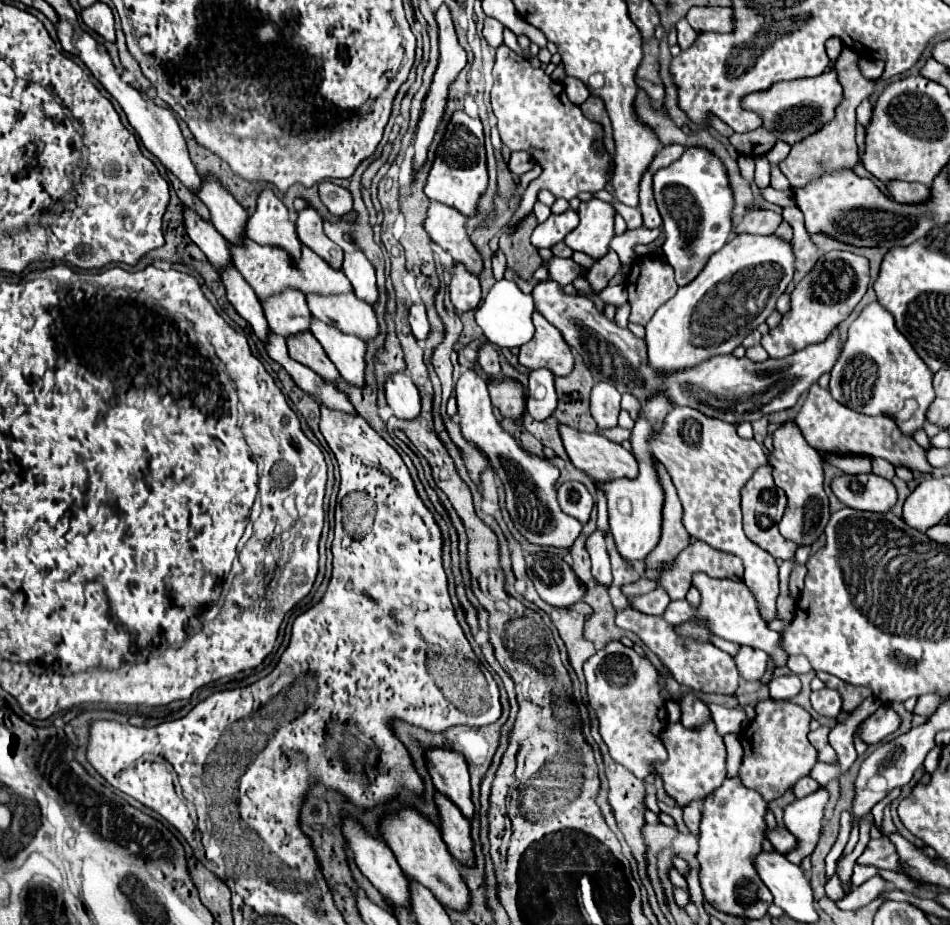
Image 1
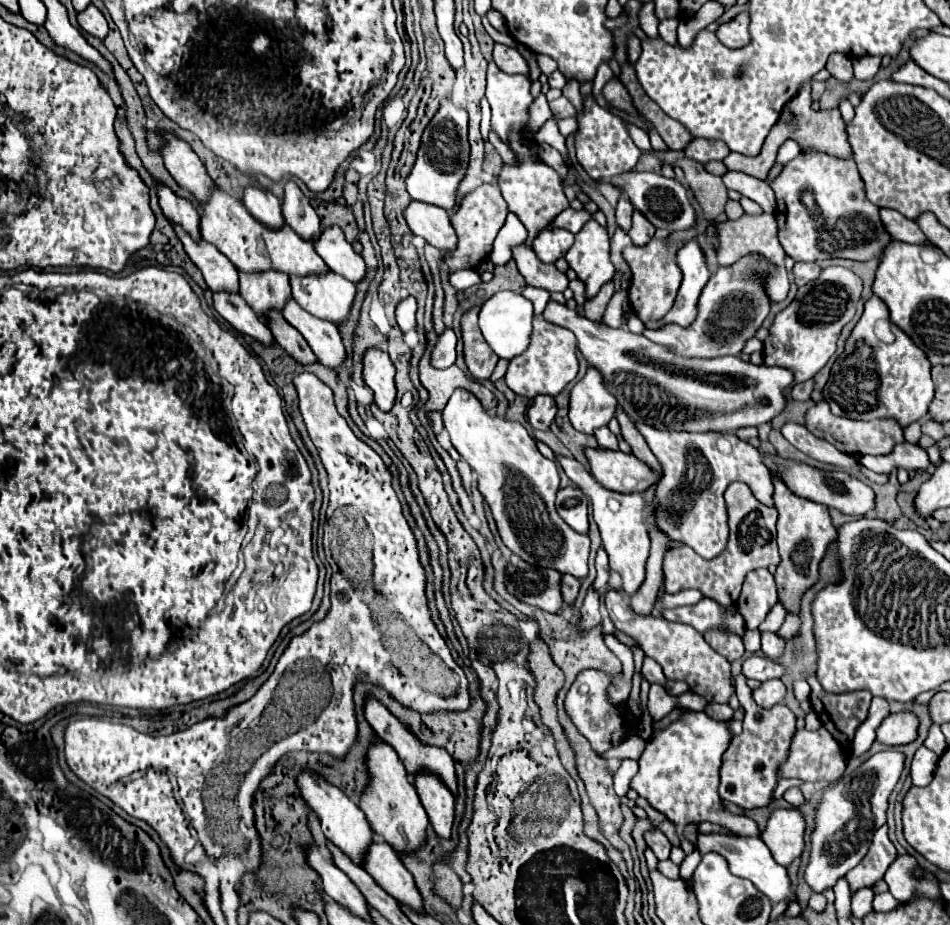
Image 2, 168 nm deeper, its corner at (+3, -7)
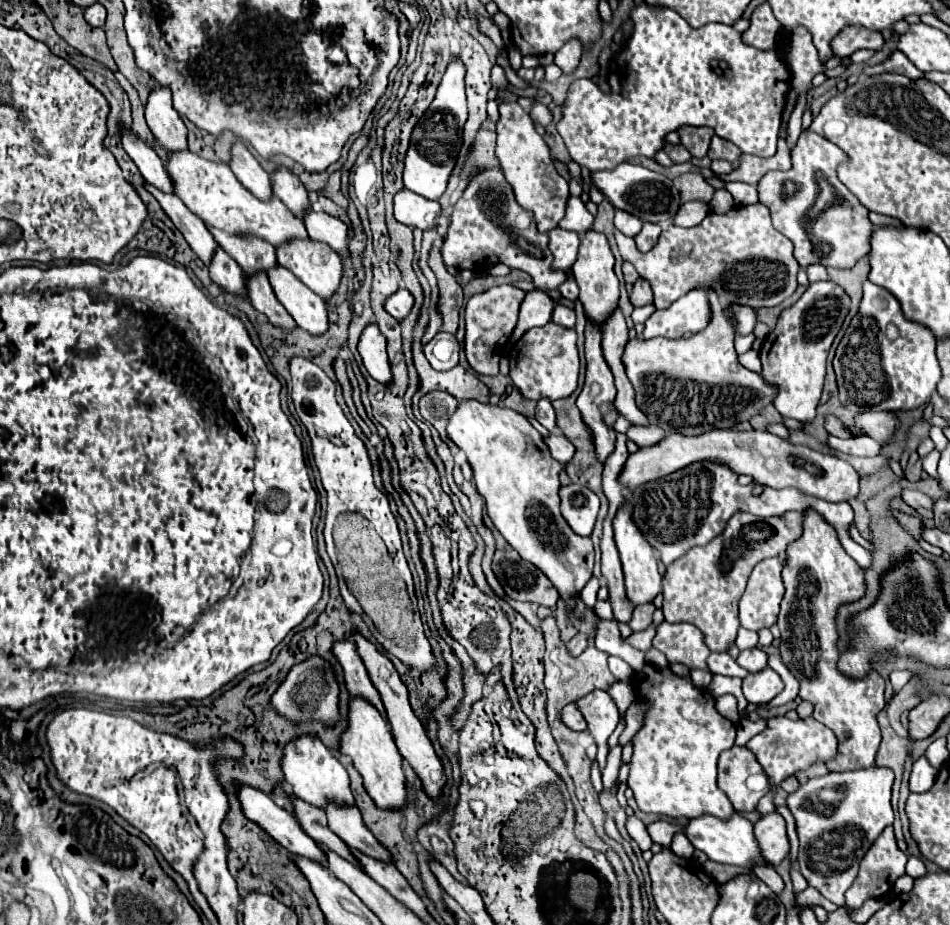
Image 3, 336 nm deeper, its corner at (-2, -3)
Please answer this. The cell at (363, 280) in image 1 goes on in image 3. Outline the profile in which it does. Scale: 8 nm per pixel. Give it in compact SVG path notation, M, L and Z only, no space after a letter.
M311 208L303 216L303 222L311 240L331 246L341 258L349 256L349 230L339 218L329 216L319 208Z

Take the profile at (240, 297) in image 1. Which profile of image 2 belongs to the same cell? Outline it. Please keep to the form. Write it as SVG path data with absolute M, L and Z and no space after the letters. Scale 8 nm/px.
M172 224L172 228L180 238L180 242L184 244L184 250L190 256L190 260L200 268L212 292L218 292L218 290L238 292L238 270L222 252L216 250L216 246L208 244L206 240L194 240L178 224Z

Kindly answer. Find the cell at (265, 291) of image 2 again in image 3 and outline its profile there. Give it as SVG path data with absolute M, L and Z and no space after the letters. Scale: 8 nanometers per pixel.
M209 228L209 230L217 236L219 246L243 268L245 276L251 278L259 272L269 272L279 266L275 248L271 244L265 244L263 240L229 236L227 232L215 232L215 228Z

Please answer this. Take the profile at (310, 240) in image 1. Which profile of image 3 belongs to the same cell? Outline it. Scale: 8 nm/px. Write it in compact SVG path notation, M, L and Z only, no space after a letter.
M279 168L271 180L273 180L273 192L275 192L275 196L295 216L303 218L303 214L311 208L311 202L309 202L309 192L301 184L301 180L293 172L289 172L287 168Z

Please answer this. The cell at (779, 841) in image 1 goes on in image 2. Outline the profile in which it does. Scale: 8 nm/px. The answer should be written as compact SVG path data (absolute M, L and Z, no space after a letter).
M684 710L678 720L650 736L638 760L640 768L630 782L630 788L676 826L712 822L740 836L760 836L752 818L728 812L718 796L722 754L726 752L730 740L732 732L728 728L728 720L720 722L710 718L706 712Z

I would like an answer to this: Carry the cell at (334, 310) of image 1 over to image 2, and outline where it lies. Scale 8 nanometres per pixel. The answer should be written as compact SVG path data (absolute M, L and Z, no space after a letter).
M328 270L324 276L290 276L292 296L310 314L324 320L344 320L354 302L356 288L344 276Z

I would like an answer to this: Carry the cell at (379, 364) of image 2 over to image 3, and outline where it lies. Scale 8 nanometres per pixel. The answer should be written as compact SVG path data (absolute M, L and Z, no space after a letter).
M371 324L363 330L361 340L359 340L359 354L363 358L363 364L369 372L369 376L381 384L393 384L391 364L389 364L385 346L387 346L387 340L375 324Z

